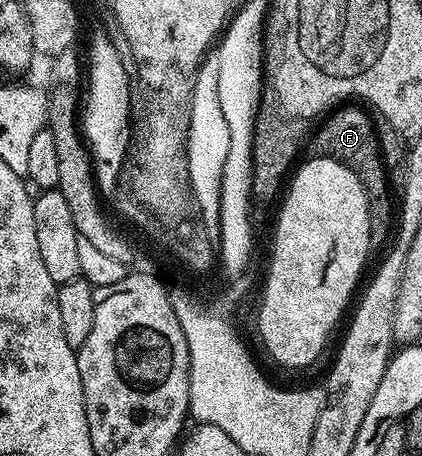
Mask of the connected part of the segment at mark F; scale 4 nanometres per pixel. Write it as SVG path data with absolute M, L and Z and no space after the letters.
M340 105L331 114L323 120L325 123L317 131L315 128L314 134L310 139L310 147L312 143L313 149L316 150L313 152L317 156L333 159L342 165L346 165L356 174L358 181L362 181L364 191L368 195L372 247L378 249L384 242L386 242L385 244L389 242L388 230L391 227L393 230L394 227L394 199L392 203L391 197L386 195L388 191L388 179L384 176L386 168L384 166L384 159L380 155L380 142L376 136L376 124L373 116L360 105Z

